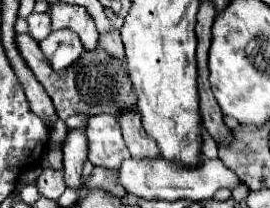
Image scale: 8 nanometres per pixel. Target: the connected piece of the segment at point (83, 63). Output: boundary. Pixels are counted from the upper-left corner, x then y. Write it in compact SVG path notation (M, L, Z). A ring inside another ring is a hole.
M17 34L17 48L21 52L21 56L25 58L25 62L31 66L35 78L45 86L47 94L51 96L57 116L61 120L67 120L73 114L87 114L87 116L95 116L95 114L111 114L115 118L119 118L123 112L127 110L135 110L137 112L137 96L133 90L133 84L129 80L129 74L123 66L121 60L109 56L105 50L95 48L91 52L83 52L77 60L77 74L75 74L75 66L65 68L63 72L55 72L49 62L45 60L39 42L35 38L31 38L29 34ZM121 66L123 66L123 82L121 82Z

